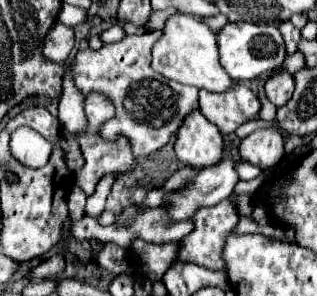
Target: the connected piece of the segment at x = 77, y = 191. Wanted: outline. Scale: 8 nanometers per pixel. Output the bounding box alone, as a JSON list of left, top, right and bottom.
[67,185,87,220]

